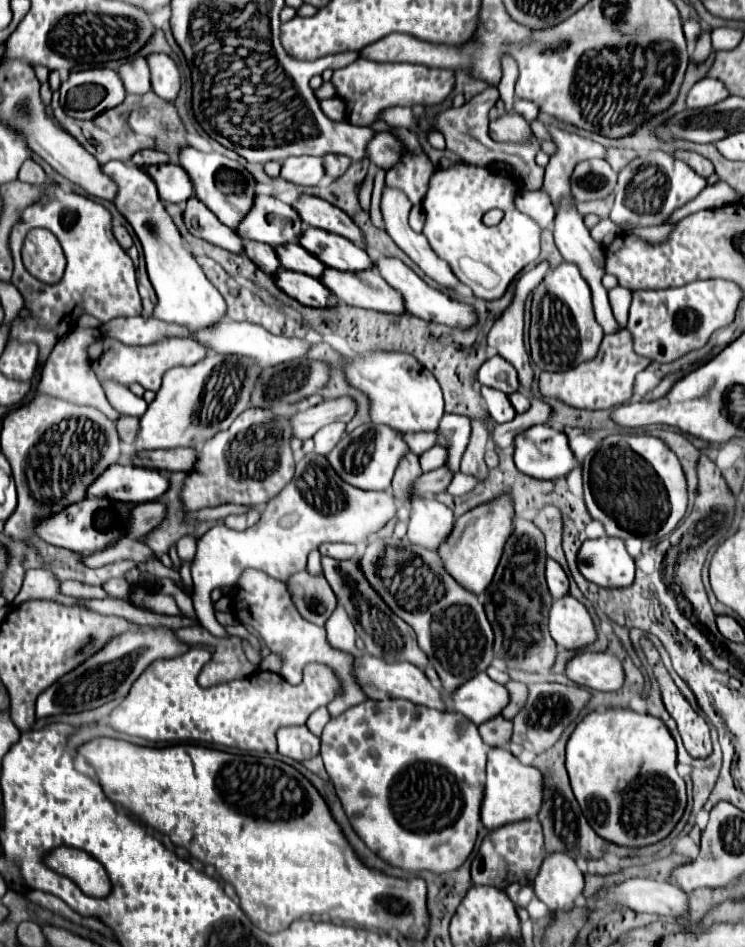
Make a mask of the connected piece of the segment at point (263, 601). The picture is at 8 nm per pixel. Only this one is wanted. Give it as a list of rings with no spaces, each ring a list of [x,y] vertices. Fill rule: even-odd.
[[[255,569],[245,571],[243,577],[237,583],[235,615],[239,617],[239,621],[243,625],[253,625],[253,629],[257,629],[257,633],[265,639],[269,649],[283,657],[281,677],[287,683],[299,685],[303,667],[307,663],[311,663],[311,661],[325,663],[325,665],[339,671],[339,679],[343,683],[343,693],[331,701],[331,705],[329,705],[331,717],[337,717],[343,711],[347,711],[349,707],[359,705],[359,703],[363,703],[367,699],[367,695],[359,689],[359,685],[355,685],[355,677],[351,677],[351,661],[355,661],[355,657],[351,653],[345,653],[345,651],[339,651],[339,649],[331,647],[329,641],[327,641],[325,629],[309,623],[307,619],[303,619],[299,615],[299,611],[295,609],[295,605],[291,601],[291,595],[289,595],[285,583],[281,583],[281,581],[277,581],[273,577],[267,577],[265,573],[255,571]]]

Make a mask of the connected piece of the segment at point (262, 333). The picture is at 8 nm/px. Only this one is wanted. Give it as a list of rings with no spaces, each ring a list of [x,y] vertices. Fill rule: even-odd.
[[[219,321],[219,325],[211,325],[211,329],[199,329],[195,333],[195,339],[199,345],[213,349],[215,353],[233,353],[233,355],[245,355],[255,359],[261,367],[273,367],[285,361],[301,359],[309,353],[309,341],[297,339],[297,337],[285,337],[285,335],[273,335],[267,329],[253,325],[253,323],[237,323],[237,321]]]

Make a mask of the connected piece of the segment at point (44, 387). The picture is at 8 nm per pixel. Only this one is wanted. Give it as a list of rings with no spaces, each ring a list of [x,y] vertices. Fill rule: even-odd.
[[[75,327],[71,333],[67,333],[53,349],[53,353],[49,355],[49,361],[45,365],[45,377],[39,381],[37,389],[33,391],[33,397],[37,395],[49,395],[49,397],[59,397],[63,401],[69,403],[77,403],[77,405],[93,405],[95,409],[99,409],[101,413],[105,413],[109,419],[119,419],[119,413],[109,405],[91,365],[87,363],[87,349],[89,345],[93,345],[97,339],[101,337],[99,329],[83,329],[83,327]]]

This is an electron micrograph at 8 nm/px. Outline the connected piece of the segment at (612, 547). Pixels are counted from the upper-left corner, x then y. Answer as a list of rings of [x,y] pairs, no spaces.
[[[611,537],[587,539],[577,553],[577,565],[585,579],[589,579],[591,583],[605,587],[605,589],[623,589],[623,587],[629,587],[635,579],[635,563],[633,563],[631,555],[627,553],[625,543],[615,537],[613,539]]]

